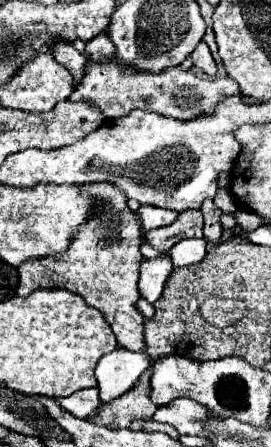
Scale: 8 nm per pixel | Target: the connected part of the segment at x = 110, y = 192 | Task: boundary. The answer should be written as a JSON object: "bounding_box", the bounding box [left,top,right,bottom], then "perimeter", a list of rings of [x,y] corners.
{"bounding_box":[17,183,145,351],"perimeter":[[[93,183],[93,185],[83,185],[85,189],[93,191],[97,197],[101,197],[101,203],[105,203],[105,207],[101,207],[101,213],[95,213],[85,225],[79,227],[79,231],[73,235],[73,241],[69,245],[69,249],[63,255],[53,255],[53,257],[45,257],[45,259],[33,259],[27,261],[19,267],[19,289],[17,295],[31,295],[37,289],[69,289],[71,293],[81,295],[89,307],[101,311],[101,315],[107,319],[107,323],[111,325],[117,341],[121,347],[131,349],[131,351],[145,351],[145,343],[143,343],[143,315],[135,309],[135,303],[139,299],[139,289],[137,289],[137,281],[139,281],[139,265],[141,265],[141,229],[139,229],[139,221],[137,215],[127,207],[127,197],[121,189],[107,185],[107,183]]]}

